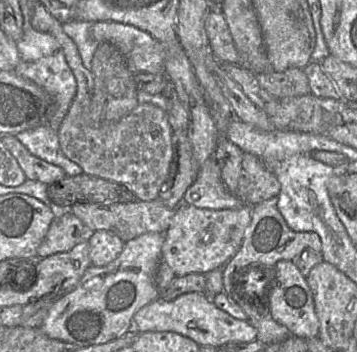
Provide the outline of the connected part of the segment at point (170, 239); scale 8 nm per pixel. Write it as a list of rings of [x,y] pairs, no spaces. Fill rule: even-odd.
[[[181,203],[175,210],[161,248],[162,259],[175,276],[189,273],[205,274],[224,265],[240,247],[251,221],[251,207],[243,204],[236,209],[207,209]]]

